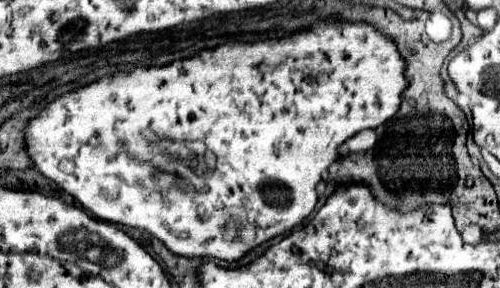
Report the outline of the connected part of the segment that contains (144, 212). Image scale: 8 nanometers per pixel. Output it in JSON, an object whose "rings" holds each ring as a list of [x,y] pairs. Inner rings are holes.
{"rings":[[[323,19],[315,21],[309,29],[301,29],[283,39],[267,39],[257,43],[229,41],[215,49],[203,49],[193,57],[175,59],[169,65],[135,67],[131,71],[105,75],[89,85],[63,93],[49,105],[45,105],[41,113],[35,119],[31,119],[23,129],[23,141],[27,155],[35,163],[35,167],[47,179],[57,183],[65,193],[75,197],[95,217],[111,223],[121,223],[127,227],[145,229],[153,233],[157,239],[161,239],[175,255],[181,257],[213,257],[233,263],[245,257],[257,245],[291,231],[311,215],[319,199],[317,185],[323,179],[323,173],[329,171],[329,167],[343,157],[339,147],[359,131],[383,125],[387,119],[391,119],[391,115],[395,115],[395,111],[399,111],[399,103],[403,101],[401,95],[407,89],[407,77],[403,75],[405,67],[407,65],[403,63],[403,55],[399,55],[399,49],[395,49],[395,39],[379,35],[379,31],[375,31],[375,27],[371,27],[369,23]],[[203,149],[205,153],[213,155],[213,165],[203,165],[203,161],[199,161],[197,151]],[[163,159],[175,159],[175,163],[167,165],[167,161]]]}

